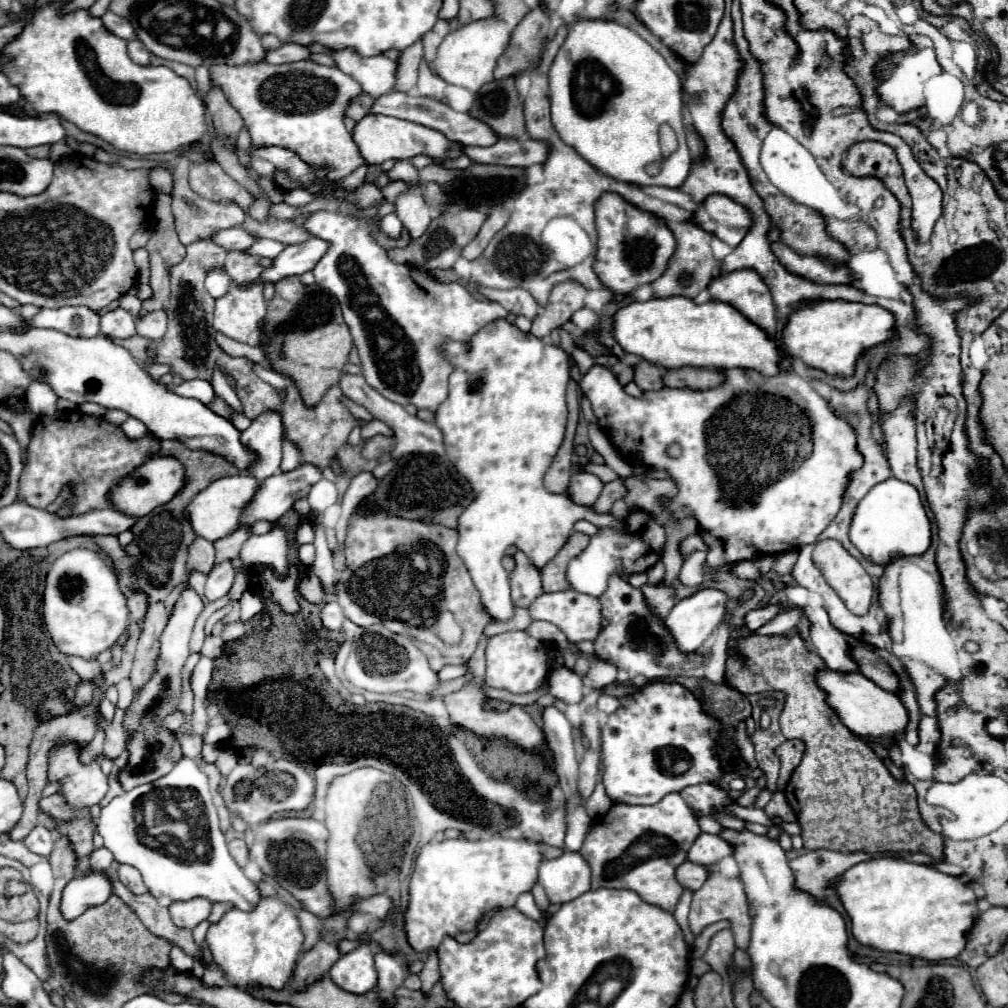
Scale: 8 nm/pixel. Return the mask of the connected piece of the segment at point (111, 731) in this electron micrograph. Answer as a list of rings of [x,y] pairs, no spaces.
[[[99,717],[99,727],[101,727],[101,729],[105,731],[105,735],[107,735],[103,753],[105,753],[109,759],[117,759],[119,753],[123,751],[123,747],[125,747],[125,727],[123,727],[123,719],[115,717],[113,723],[107,723],[103,717]]]

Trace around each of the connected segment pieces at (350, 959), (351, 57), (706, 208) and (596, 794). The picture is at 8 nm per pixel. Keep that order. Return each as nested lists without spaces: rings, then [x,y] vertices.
[[[369,943],[359,945],[355,951],[345,953],[331,967],[329,977],[349,993],[367,993],[377,985],[377,971]]]
[[[331,51],[331,57],[337,61],[337,67],[353,77],[367,95],[379,99],[381,95],[393,93],[399,65],[383,55],[377,57],[359,57],[353,51]]]
[[[725,195],[709,197],[695,213],[695,221],[731,247],[737,247],[753,227],[749,211]]]
[[[599,781],[597,787],[595,787],[595,791],[593,791],[593,795],[589,797],[589,801],[587,801],[587,805],[585,805],[587,815],[589,815],[591,819],[597,819],[597,817],[605,815],[605,811],[609,811],[611,805],[613,805],[613,801],[611,801],[609,795],[605,793],[605,785],[603,785],[603,781]]]

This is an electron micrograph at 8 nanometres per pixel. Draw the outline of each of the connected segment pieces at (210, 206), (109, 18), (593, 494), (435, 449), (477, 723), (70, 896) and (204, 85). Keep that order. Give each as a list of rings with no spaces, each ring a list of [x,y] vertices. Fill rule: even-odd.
[[[179,157],[175,163],[175,171],[173,171],[173,215],[175,215],[175,227],[179,233],[179,239],[183,245],[195,243],[195,241],[205,241],[211,239],[217,231],[223,229],[231,229],[231,227],[239,227],[245,221],[245,211],[233,203],[233,201],[209,201],[209,199],[201,199],[187,181],[187,173],[189,173],[189,161],[187,157]]]
[[[107,11],[107,13],[101,17],[101,21],[103,21],[105,29],[109,29],[111,33],[115,33],[115,35],[121,37],[121,39],[133,39],[133,35],[135,35],[133,25],[131,25],[127,19],[123,19],[123,17],[119,17],[119,15],[111,13],[111,11]]]
[[[573,473],[567,493],[569,493],[573,503],[591,507],[599,499],[601,487],[603,487],[603,481],[597,475],[593,475],[593,473]]]
[[[345,373],[341,379],[339,379],[339,387],[343,391],[345,397],[353,399],[355,403],[363,405],[369,413],[373,413],[375,419],[387,423],[393,431],[395,431],[395,447],[391,451],[391,457],[403,457],[403,455],[409,455],[409,453],[431,453],[431,455],[445,455],[445,441],[443,441],[443,435],[441,435],[441,429],[431,423],[431,421],[421,421],[419,417],[415,415],[409,415],[401,405],[385,399],[379,391],[375,391],[373,387],[369,387],[365,383],[365,379],[361,375],[351,375],[351,373]]]
[[[473,655],[473,657],[469,659],[469,667],[471,667],[469,673],[473,673],[475,679],[473,679],[465,689],[461,689],[461,691],[457,691],[457,693],[451,693],[451,695],[447,695],[447,697],[443,699],[445,705],[447,705],[447,709],[449,709],[451,723],[461,725],[461,727],[465,727],[465,729],[469,729],[469,731],[473,731],[473,733],[477,733],[477,735],[505,737],[505,739],[517,743],[517,745],[523,747],[523,749],[543,751],[543,747],[545,747],[545,735],[543,735],[543,731],[533,723],[531,715],[529,715],[521,705],[513,705],[513,709],[503,711],[503,713],[499,713],[499,711],[487,711],[487,709],[485,709],[487,697],[485,697],[483,691],[479,689],[479,685],[481,685],[483,679],[485,679],[485,655]]]
[[[91,873],[87,877],[75,877],[63,889],[61,913],[65,919],[75,919],[89,907],[105,903],[113,895],[113,881],[103,873]]]
[[[201,65],[201,67],[197,67],[195,71],[197,71],[197,73],[195,73],[195,77],[197,77],[197,85],[199,85],[199,89],[197,89],[197,91],[199,91],[199,95],[203,97],[203,95],[205,95],[207,91],[209,91],[209,87],[211,87],[211,79],[209,79],[209,69]]]

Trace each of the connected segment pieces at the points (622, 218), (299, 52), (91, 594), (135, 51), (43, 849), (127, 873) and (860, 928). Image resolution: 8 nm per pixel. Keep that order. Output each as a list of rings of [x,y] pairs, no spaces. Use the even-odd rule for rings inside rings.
[[[605,193],[595,203],[595,227],[597,255],[593,269],[605,289],[611,293],[613,303],[621,303],[635,289],[659,279],[665,273],[665,267],[669,267],[669,261],[677,249],[677,241],[661,217],[631,205],[617,193]]]
[[[281,45],[277,51],[267,51],[265,61],[273,65],[283,65],[283,63],[297,63],[297,61],[307,61],[311,57],[311,51],[301,45]]]
[[[73,549],[61,555],[51,565],[51,571],[47,573],[47,583],[43,593],[43,617],[55,647],[65,655],[79,655],[83,659],[93,659],[101,651],[111,649],[113,643],[129,625],[129,609],[119,589],[119,581],[111,563],[101,553],[95,553],[89,549]]]
[[[129,41],[127,43],[127,51],[129,51],[129,57],[139,63],[139,65],[149,65],[149,57],[151,53],[139,43],[139,41]]]
[[[37,825],[25,839],[23,839],[23,843],[33,851],[33,853],[37,853],[37,855],[51,855],[51,851],[53,851],[53,841],[55,841],[55,837],[53,837],[53,833],[49,831],[49,829],[45,829],[43,825]]]
[[[121,865],[117,869],[117,877],[121,883],[125,883],[125,887],[129,887],[129,891],[133,893],[145,893],[147,887],[143,885],[143,879],[141,879],[141,873],[135,869],[135,867],[129,867],[129,865]]]
[[[881,857],[859,863],[835,879],[837,893],[841,895],[843,907],[851,917],[853,935],[859,943],[871,945],[881,951],[905,953],[927,961],[953,959],[965,949],[965,935],[973,927],[973,915],[977,915],[977,895],[973,887],[959,877],[947,875],[933,865],[911,863],[895,857]]]

